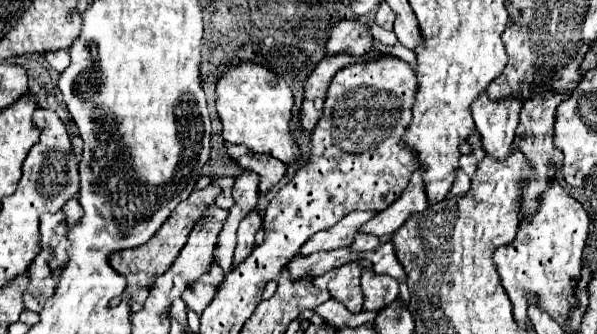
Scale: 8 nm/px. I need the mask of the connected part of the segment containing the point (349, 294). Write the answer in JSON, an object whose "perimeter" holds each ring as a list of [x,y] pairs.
{"perimeter":[[[358,259],[354,263],[346,263],[338,269],[332,269],[318,277],[316,287],[322,287],[330,293],[334,301],[340,301],[350,313],[360,313],[364,303],[364,293],[360,287],[360,275],[366,267],[372,267],[372,263],[366,263],[366,259]]]}

